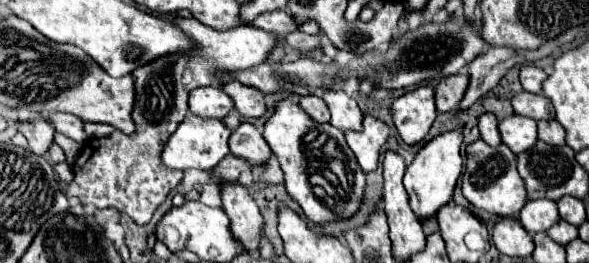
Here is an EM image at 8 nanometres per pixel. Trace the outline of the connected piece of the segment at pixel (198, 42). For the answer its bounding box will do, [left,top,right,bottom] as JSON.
[69,16,275,224]

